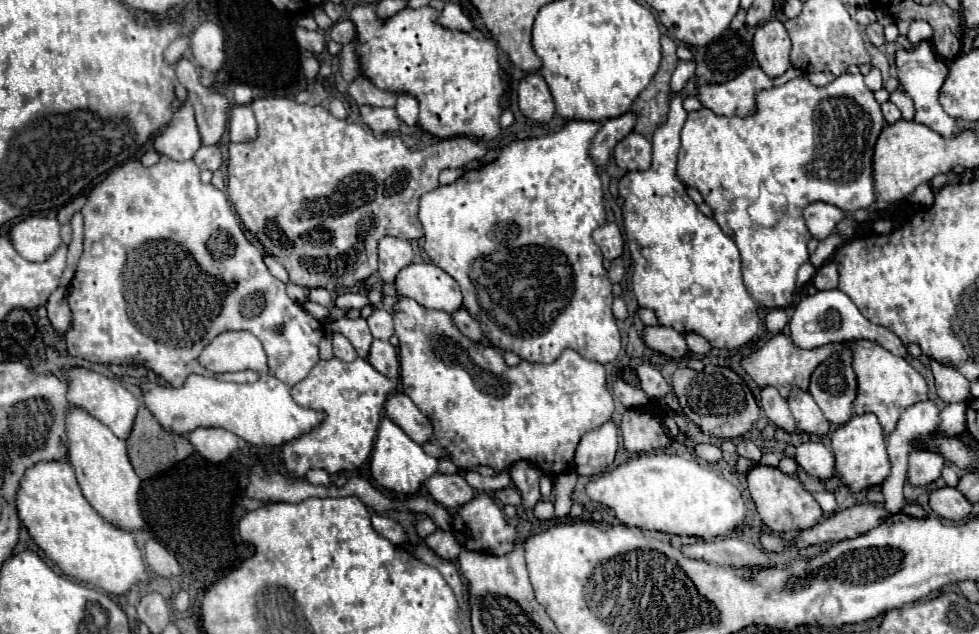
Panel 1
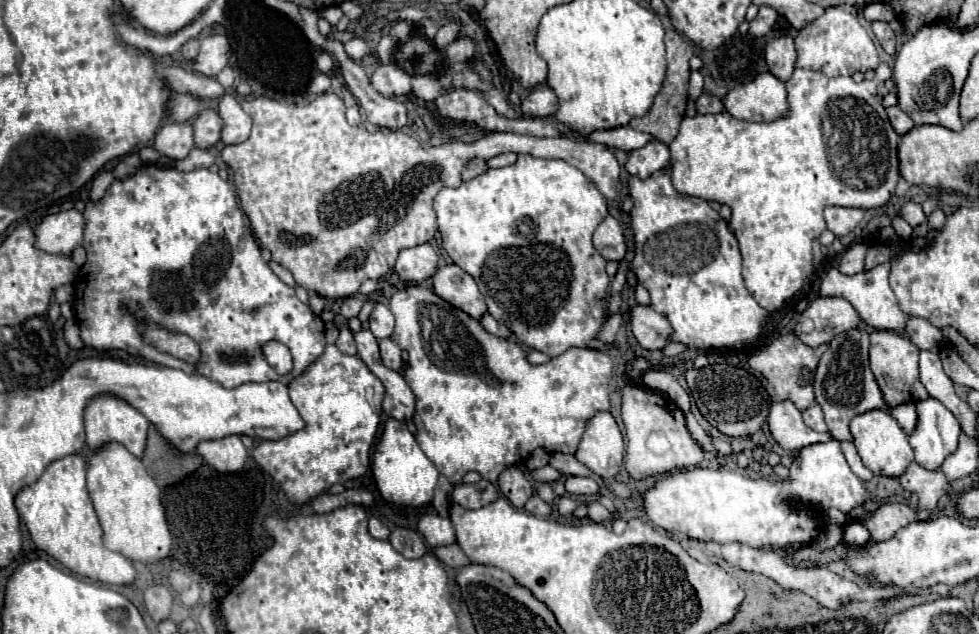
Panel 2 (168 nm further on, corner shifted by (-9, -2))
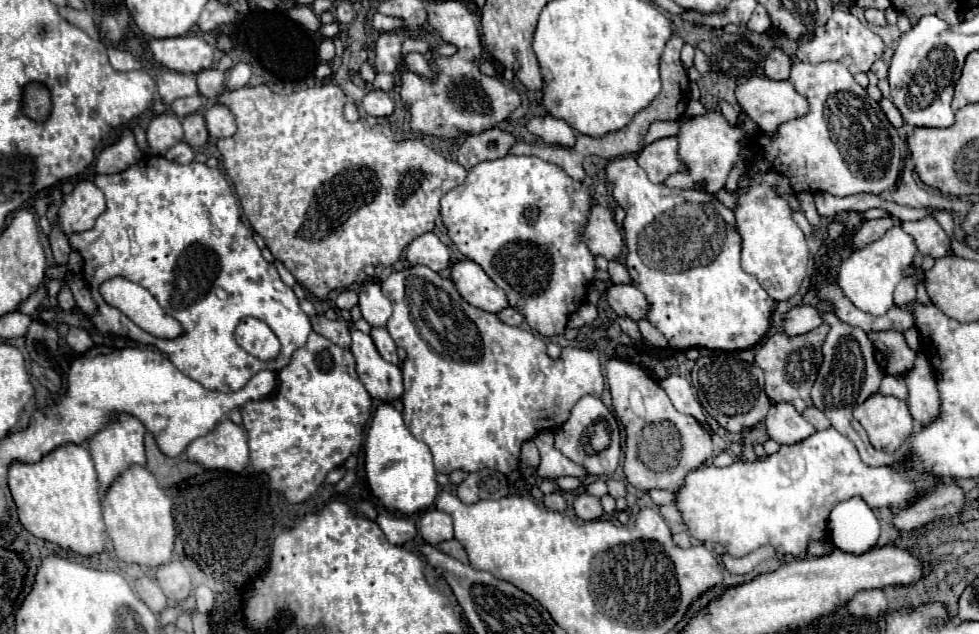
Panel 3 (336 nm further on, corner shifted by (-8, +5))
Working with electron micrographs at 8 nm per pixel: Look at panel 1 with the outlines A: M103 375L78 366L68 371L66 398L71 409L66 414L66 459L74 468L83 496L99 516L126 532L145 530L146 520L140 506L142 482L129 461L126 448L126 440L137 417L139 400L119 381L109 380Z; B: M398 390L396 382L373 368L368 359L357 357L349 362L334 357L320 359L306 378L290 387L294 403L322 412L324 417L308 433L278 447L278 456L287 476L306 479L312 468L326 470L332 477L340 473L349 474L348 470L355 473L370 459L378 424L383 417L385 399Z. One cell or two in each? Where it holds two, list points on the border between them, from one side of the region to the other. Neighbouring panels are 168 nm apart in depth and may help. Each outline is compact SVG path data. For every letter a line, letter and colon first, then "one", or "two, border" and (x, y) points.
A: two, border (71, 407), (79, 407), (86, 410), (125, 441)
B: one

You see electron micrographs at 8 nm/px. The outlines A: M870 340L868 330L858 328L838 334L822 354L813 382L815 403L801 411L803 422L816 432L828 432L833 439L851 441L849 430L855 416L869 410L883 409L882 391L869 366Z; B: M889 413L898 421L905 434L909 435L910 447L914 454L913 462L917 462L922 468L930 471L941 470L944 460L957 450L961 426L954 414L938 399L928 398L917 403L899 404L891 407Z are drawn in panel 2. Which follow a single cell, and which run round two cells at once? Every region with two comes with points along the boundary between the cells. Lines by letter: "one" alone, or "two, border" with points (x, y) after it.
A: two, border (815, 403), (821, 408), (827, 431)
B: two, border (915, 403), (917, 423), (910, 435)

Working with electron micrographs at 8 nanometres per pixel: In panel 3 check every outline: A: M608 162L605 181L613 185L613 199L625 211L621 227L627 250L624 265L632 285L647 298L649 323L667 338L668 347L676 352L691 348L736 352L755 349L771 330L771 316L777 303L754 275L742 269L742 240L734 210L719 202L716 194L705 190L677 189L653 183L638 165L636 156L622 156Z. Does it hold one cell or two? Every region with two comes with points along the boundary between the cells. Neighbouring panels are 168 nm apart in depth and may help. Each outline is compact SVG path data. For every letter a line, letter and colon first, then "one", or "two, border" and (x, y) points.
A: one

